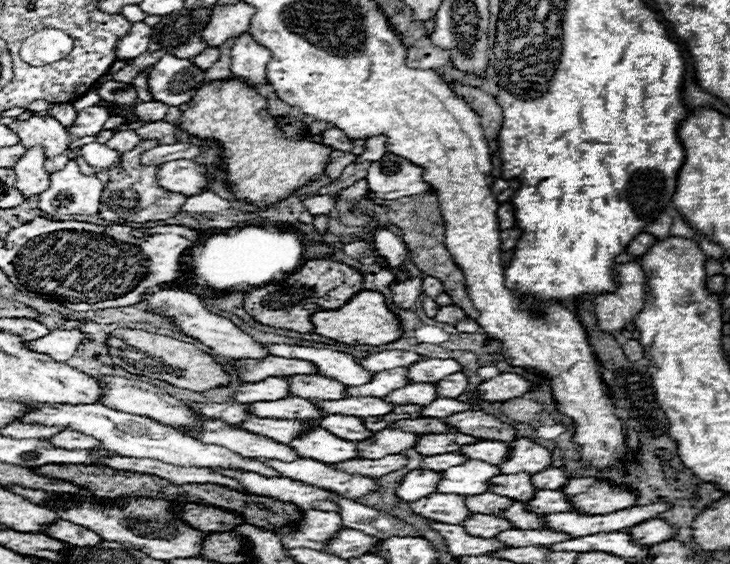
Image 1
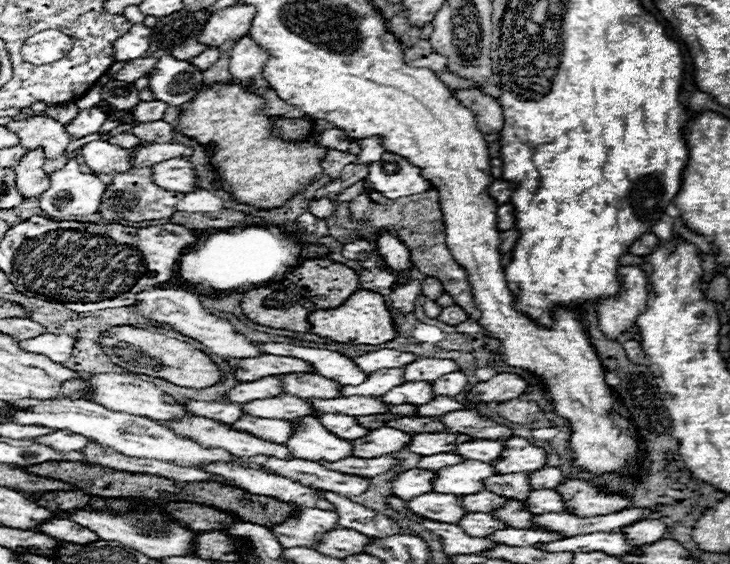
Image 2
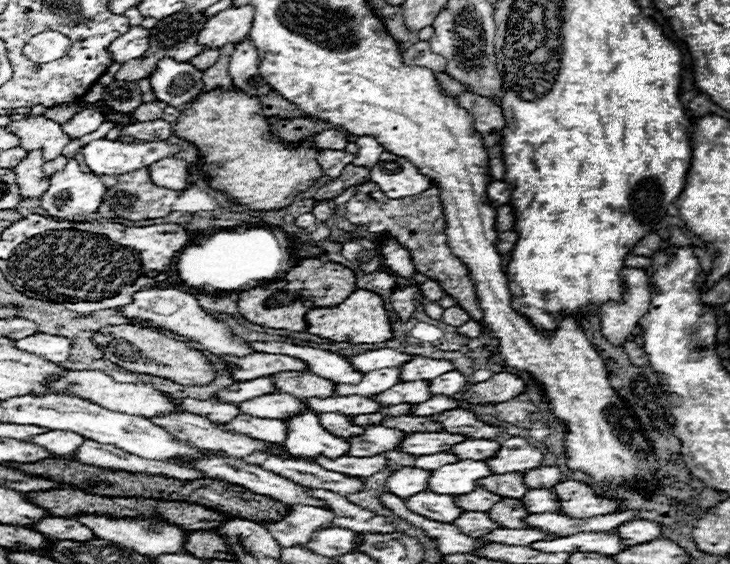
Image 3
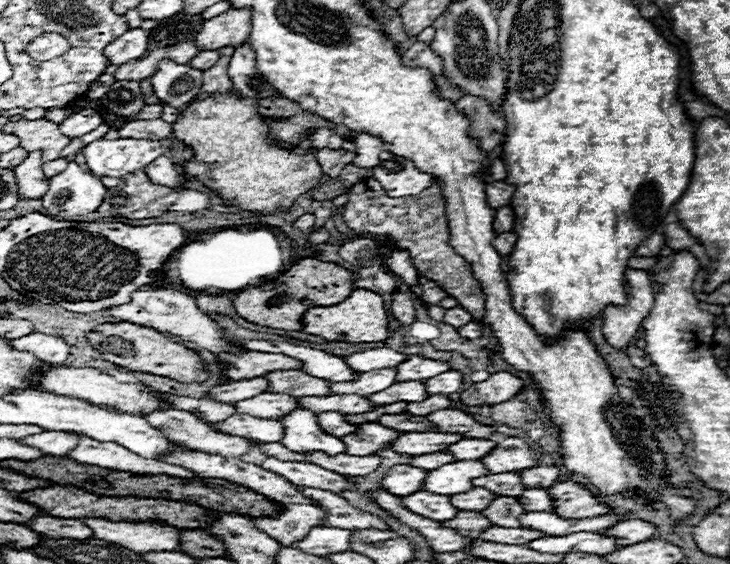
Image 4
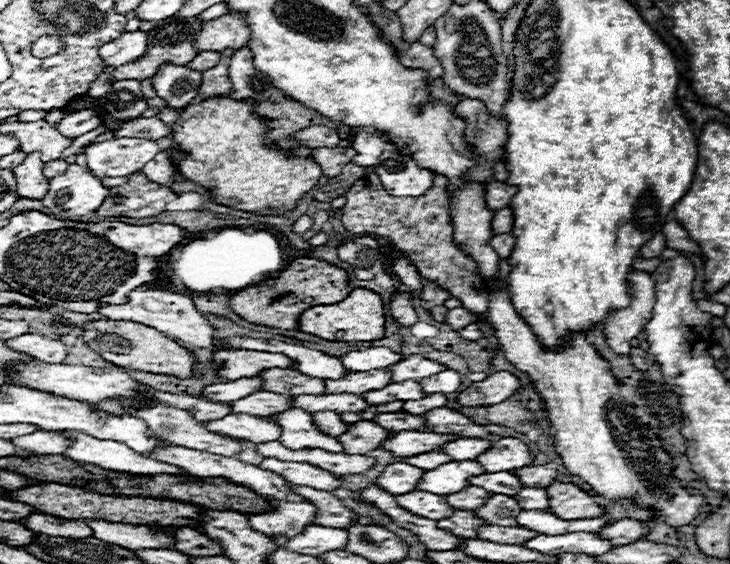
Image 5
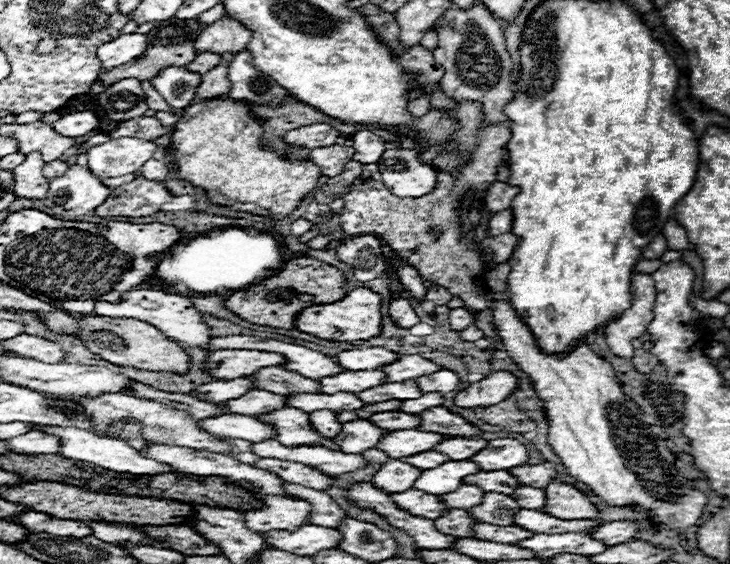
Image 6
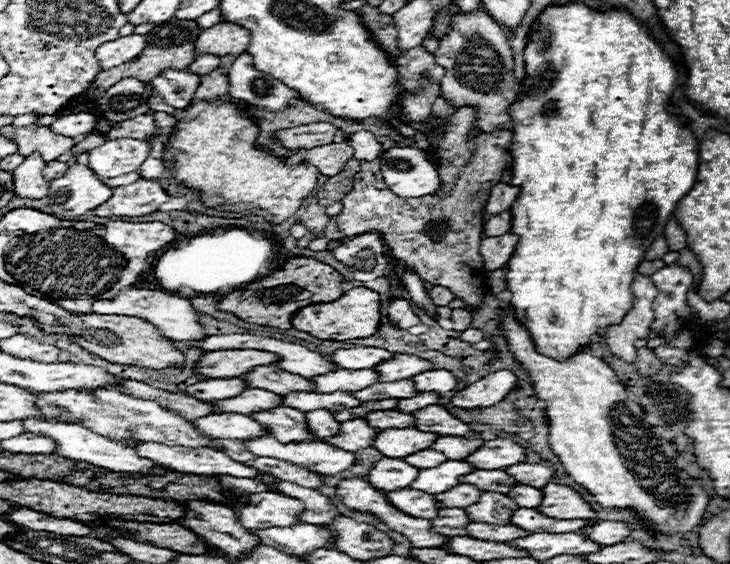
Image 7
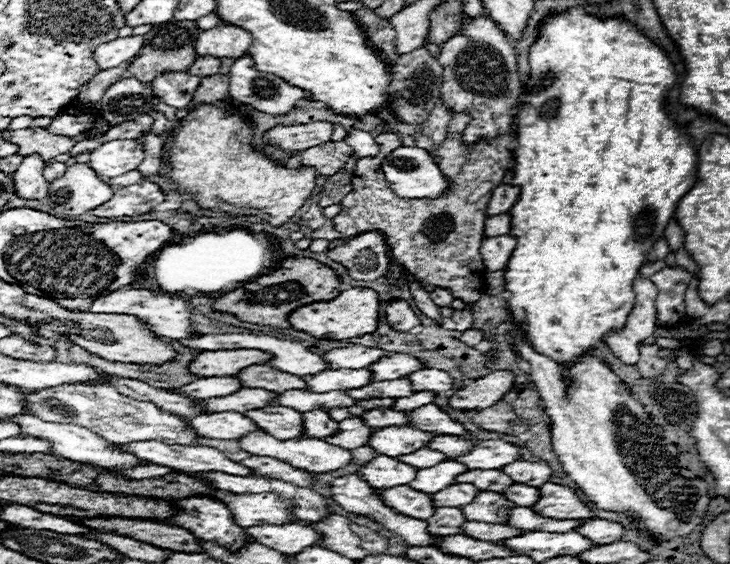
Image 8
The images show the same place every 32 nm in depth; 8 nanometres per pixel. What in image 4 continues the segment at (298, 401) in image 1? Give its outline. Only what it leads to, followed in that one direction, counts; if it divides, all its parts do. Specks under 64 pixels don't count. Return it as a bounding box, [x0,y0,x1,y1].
[234,394,300,418]

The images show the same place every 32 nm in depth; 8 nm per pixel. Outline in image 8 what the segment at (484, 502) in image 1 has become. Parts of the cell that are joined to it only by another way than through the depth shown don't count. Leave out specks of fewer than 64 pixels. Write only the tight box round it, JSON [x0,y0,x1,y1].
[432,484,480,508]

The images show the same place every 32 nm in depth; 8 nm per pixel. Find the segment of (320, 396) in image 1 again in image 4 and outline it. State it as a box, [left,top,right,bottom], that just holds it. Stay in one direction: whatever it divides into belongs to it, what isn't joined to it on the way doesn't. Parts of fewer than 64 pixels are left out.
[266,370,330,398]

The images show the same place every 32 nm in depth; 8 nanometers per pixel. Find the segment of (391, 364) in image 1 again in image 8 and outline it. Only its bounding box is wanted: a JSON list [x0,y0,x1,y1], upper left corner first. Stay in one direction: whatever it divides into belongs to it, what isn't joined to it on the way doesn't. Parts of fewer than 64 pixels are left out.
[322,344,390,370]

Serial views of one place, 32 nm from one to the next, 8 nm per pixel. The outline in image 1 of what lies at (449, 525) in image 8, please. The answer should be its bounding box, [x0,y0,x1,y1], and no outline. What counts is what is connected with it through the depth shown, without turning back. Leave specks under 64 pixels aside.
[462,514,514,538]

